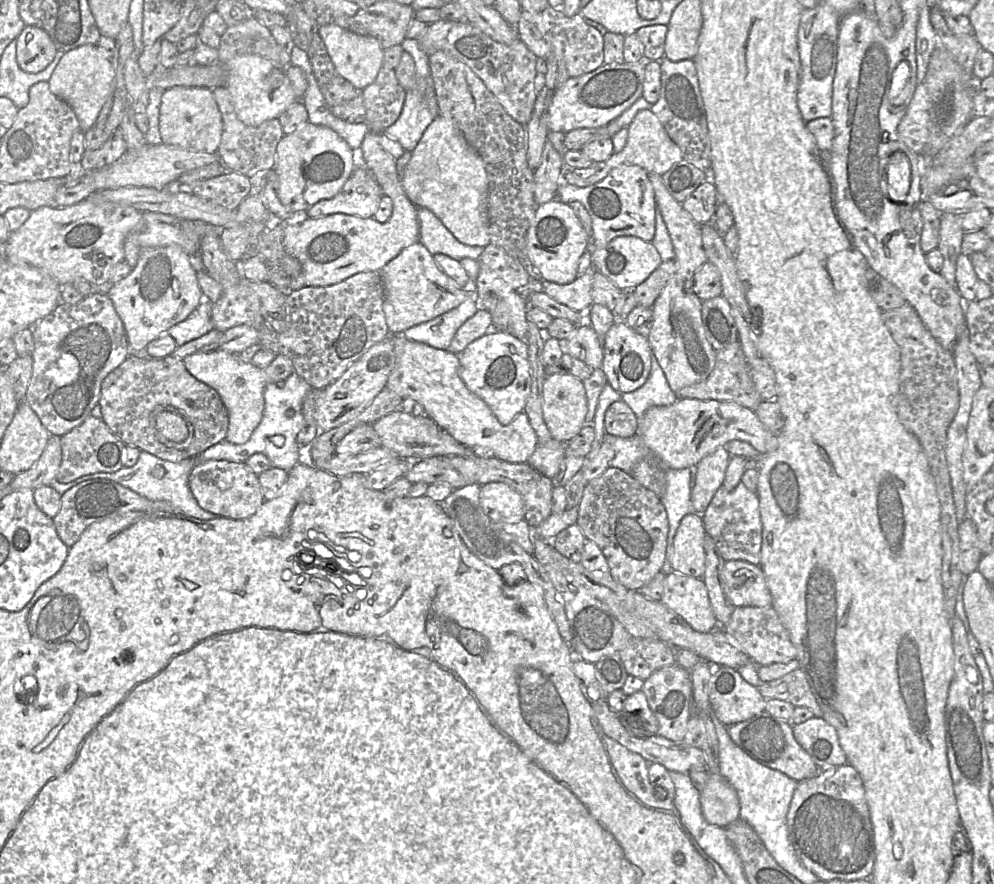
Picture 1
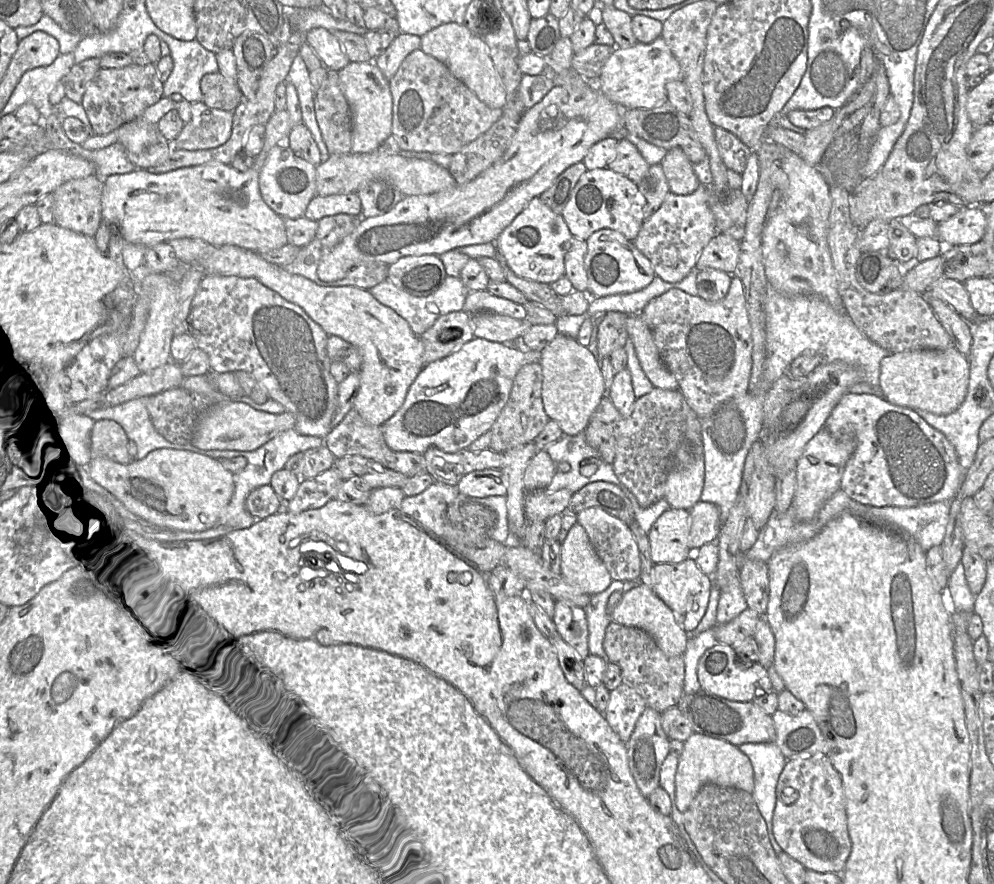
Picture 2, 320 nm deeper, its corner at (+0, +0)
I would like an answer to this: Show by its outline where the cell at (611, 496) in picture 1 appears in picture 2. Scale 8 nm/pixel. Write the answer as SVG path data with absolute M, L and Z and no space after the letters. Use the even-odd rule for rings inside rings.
M594 481L582 487L572 495L567 511L577 514L590 507L599 507L627 525L635 521L631 501L617 485L610 482Z

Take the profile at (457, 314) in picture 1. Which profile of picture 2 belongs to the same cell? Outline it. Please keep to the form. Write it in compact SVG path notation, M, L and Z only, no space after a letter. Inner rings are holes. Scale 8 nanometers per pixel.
M447 275L442 285L428 296L414 296L398 288L388 279L368 289L368 291L382 304L393 309L410 325L412 331L420 336L428 330L442 315L453 311L463 311L465 299L469 290L458 277Z

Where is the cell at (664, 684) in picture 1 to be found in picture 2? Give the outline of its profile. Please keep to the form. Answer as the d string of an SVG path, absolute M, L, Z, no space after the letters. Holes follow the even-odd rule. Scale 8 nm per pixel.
M646 707L626 742L630 772L646 798L660 786L661 766L670 754L669 742L661 725L661 713Z

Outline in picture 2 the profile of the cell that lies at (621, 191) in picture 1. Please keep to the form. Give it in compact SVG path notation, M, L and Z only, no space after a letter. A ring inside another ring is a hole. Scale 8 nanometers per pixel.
M608 168L587 170L576 184L562 217L571 234L587 239L600 229L612 229L634 241L644 224L643 202L639 186L629 178Z

